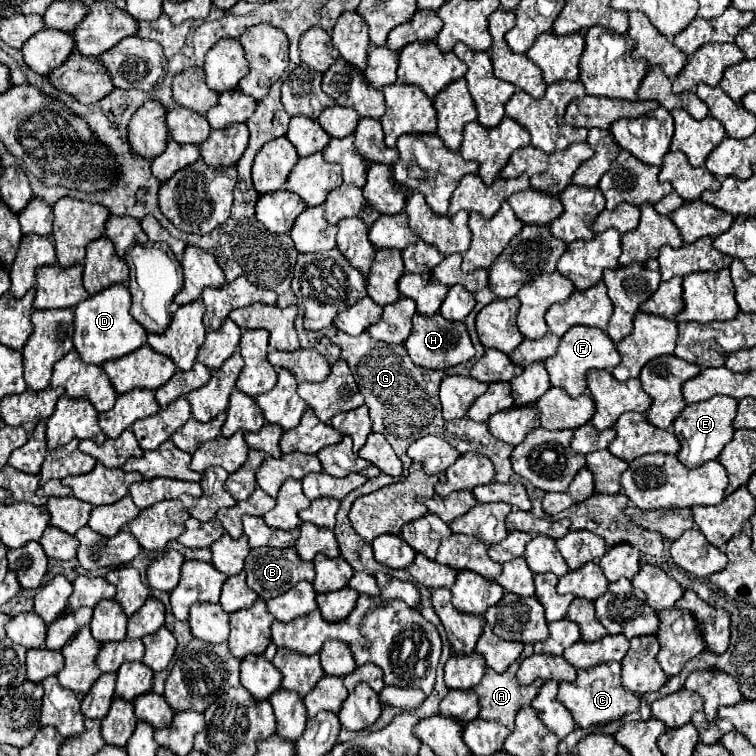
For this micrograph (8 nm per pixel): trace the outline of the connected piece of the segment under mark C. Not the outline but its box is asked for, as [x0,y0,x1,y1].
[557,662,639,730]

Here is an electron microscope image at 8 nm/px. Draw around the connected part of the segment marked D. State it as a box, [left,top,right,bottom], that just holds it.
[75,284,147,364]

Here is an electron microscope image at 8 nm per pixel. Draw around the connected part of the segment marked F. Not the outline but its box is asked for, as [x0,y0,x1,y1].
[545,326,621,396]

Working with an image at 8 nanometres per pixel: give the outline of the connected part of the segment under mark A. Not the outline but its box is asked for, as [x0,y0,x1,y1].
[473,662,543,730]

